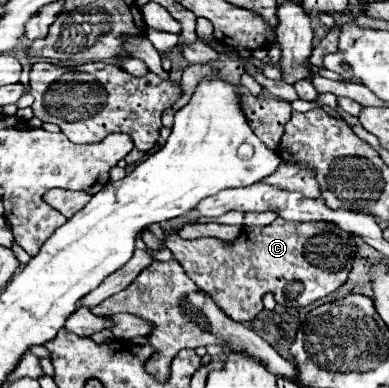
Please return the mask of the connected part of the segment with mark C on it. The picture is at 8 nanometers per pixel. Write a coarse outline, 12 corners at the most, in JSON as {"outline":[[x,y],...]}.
{"outline":[[273,221],[167,249],[237,323],[339,289],[353,237]]}

